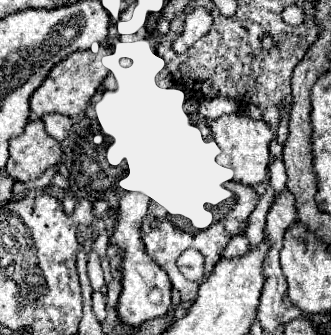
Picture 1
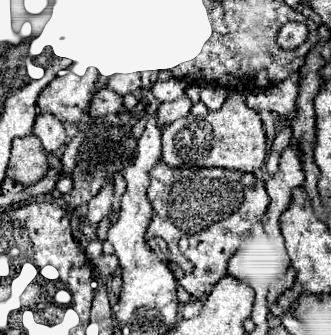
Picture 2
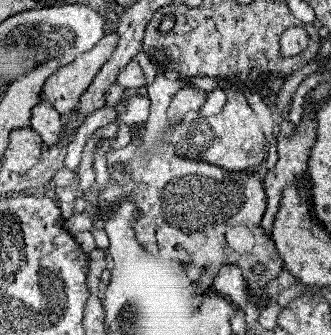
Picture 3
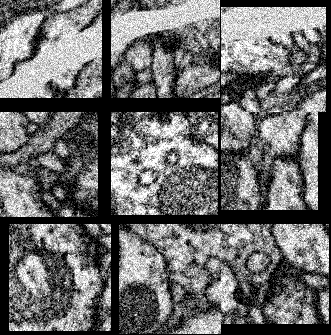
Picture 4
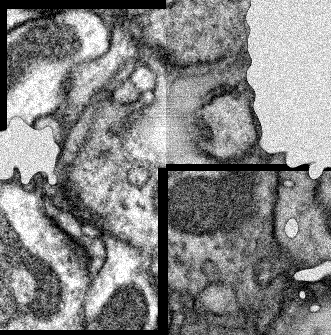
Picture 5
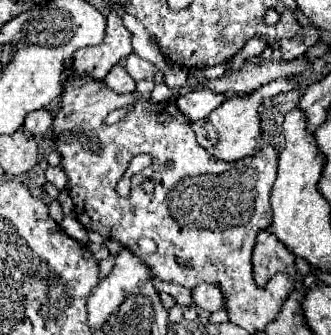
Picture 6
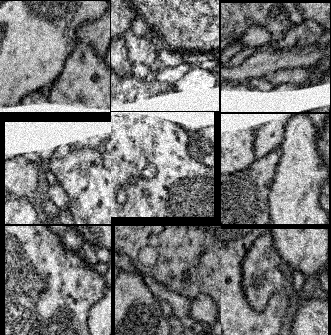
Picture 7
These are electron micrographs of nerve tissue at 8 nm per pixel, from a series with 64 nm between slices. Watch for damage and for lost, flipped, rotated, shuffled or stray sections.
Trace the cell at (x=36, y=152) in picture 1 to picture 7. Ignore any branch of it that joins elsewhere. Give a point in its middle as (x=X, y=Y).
(x=19, y=176)

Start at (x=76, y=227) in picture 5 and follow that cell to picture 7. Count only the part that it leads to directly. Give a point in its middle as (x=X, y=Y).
(x=73, y=239)

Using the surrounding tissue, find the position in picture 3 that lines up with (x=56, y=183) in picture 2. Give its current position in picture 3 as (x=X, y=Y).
(x=53, y=177)

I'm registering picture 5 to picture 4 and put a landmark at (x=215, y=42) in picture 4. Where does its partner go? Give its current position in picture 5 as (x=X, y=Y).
(x=202, y=55)

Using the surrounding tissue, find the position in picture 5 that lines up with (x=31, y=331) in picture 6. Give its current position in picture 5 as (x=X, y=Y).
(x=23, y=325)

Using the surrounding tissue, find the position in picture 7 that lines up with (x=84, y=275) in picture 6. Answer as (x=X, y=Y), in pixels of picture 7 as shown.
(x=90, y=291)

